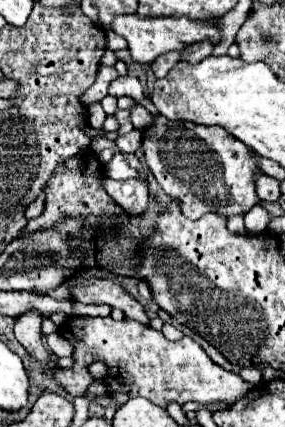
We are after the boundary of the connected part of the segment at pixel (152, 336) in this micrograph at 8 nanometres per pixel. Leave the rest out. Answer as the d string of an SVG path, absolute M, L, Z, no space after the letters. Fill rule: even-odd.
M72 316L68 318L64 324L60 324L58 328L58 334L62 338L66 338L72 346L74 346L74 364L70 368L48 368L48 376L52 376L70 396L84 396L88 386L94 382L92 374L88 372L88 366L94 364L94 362L104 362L106 368L108 368L108 374L104 378L106 382L106 398L94 398L96 404L108 408L112 404L112 400L116 400L116 408L120 408L122 404L126 404L132 396L142 396L142 398L148 398L150 402L154 402L156 406L160 408L166 408L170 402L176 402L176 404L186 404L190 400L194 402L214 402L214 400L224 400L224 402L236 402L240 400L242 396L246 396L246 392L250 390L250 384L246 384L238 374L232 374L220 366L216 366L208 356L206 352L188 336L184 336L182 340L178 342L170 342L164 338L162 332L146 326L146 324L140 324L136 320L128 320L124 318L122 322L116 322L112 320L110 316L108 318L82 318L82 316Z

